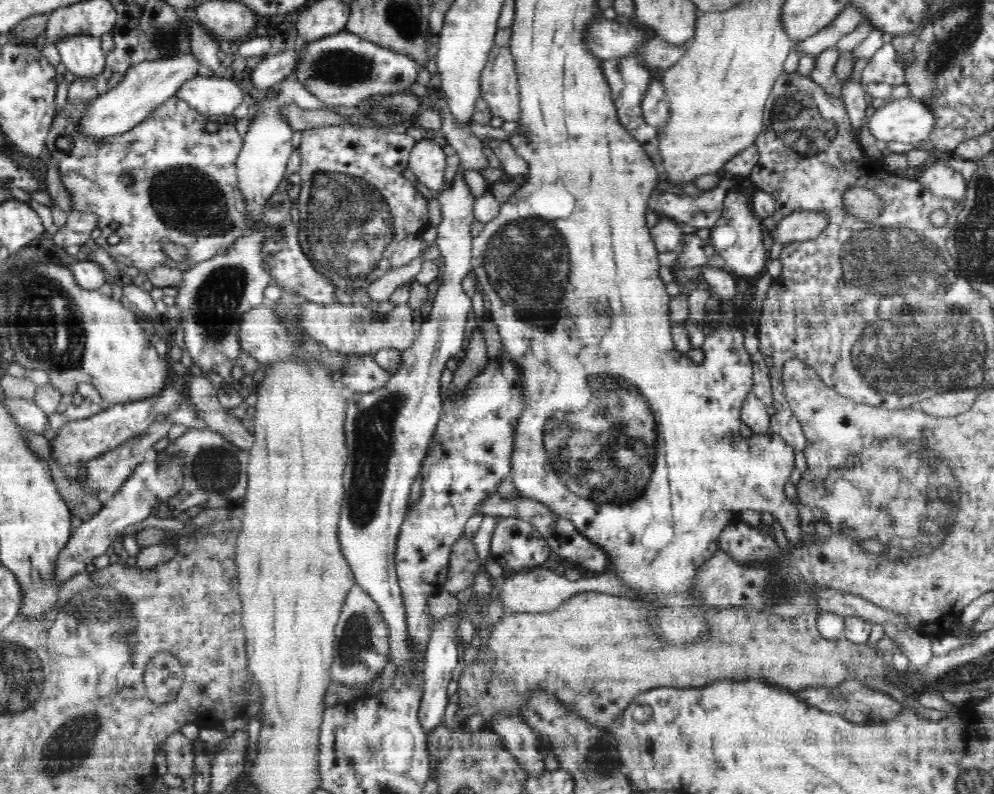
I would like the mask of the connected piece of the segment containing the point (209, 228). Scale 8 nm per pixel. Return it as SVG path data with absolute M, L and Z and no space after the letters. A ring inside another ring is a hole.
M172 97L164 105L157 107L154 117L133 126L127 133L106 140L85 140L75 132L75 124L90 103L67 101L63 108L56 109L45 145L49 156L58 163L58 172L66 191L70 194L73 210L99 216L97 227L102 234L95 240L95 244L104 248L122 267L133 267L135 271L145 275L146 272L160 266L169 266L185 273L198 262L214 258L216 254L224 254L234 246L236 240L253 231L245 224L245 204L237 180L237 161L243 148L243 139L234 124L226 122L220 125L215 133L208 132L208 116L196 112L184 101ZM59 136L74 138L71 151L64 153L54 145ZM111 221L118 222L119 227L116 230L109 228ZM112 233L120 236L120 242L116 245L106 242L106 238ZM162 239L186 247L188 258L182 262L168 258L159 243Z

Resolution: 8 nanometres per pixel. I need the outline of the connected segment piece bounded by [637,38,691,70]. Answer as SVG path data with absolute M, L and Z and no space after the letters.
M652 38L647 40L641 47L637 57L646 67L666 70L675 66L680 61L680 58L685 56L690 44L691 42L688 45L684 45L682 49L676 49L676 47L666 45L664 40Z

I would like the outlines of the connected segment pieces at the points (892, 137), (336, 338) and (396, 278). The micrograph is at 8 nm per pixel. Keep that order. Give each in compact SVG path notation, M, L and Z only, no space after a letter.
M912 97L887 100L868 118L868 132L876 140L915 144L928 141L933 116L928 108Z
M306 302L300 309L300 318L298 322L288 320L290 323L302 325L308 333L319 338L328 350L336 353L356 353L372 355L376 354L380 349L392 348L403 350L409 349L413 345L418 328L414 326L414 316L412 316L412 308L408 303L396 305L388 313L373 314L368 307L364 307L360 302L351 304L332 304L324 305L316 302Z
M420 253L414 260L408 262L408 264L404 264L404 266L391 271L389 270L381 278L369 283L370 288L367 293L370 300L372 302L389 300L398 285L406 284L415 278L421 271L423 262L424 258L422 257L422 253Z

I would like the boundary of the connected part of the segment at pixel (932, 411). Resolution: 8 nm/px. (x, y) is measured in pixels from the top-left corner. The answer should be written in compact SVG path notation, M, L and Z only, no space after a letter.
M954 390L946 394L936 394L927 401L918 402L918 408L932 417L954 418L968 412L976 401L976 390Z

